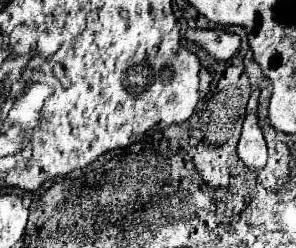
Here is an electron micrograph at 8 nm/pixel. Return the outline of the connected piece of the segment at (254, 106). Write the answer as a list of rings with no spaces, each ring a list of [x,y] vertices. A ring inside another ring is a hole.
[[[252,91],[248,109],[246,109],[244,127],[242,127],[242,137],[238,141],[238,157],[250,169],[262,169],[268,159],[266,141],[258,127],[258,97],[260,97],[260,91]]]

